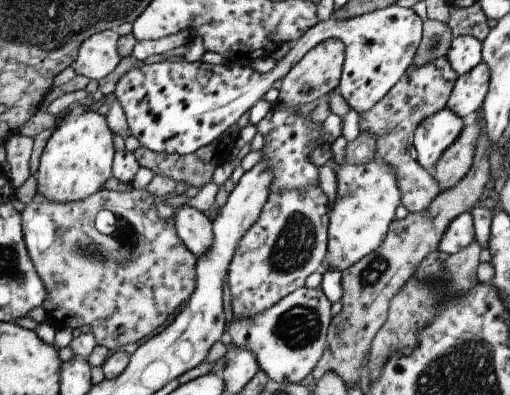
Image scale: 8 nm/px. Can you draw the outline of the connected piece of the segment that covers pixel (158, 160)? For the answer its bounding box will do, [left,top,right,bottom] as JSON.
[132,124,237,188]

